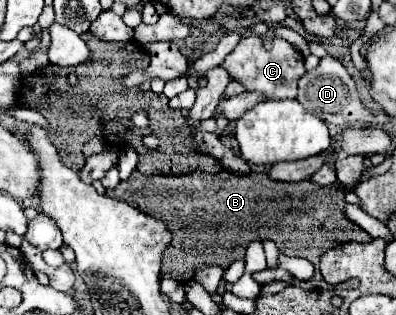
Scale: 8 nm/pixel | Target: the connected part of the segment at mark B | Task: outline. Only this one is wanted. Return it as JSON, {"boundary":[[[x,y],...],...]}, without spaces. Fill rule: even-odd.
{"boundary":[[[133,170],[125,182],[113,190],[107,190],[107,196],[167,220],[169,230],[173,230],[173,240],[163,254],[161,278],[173,278],[185,284],[201,266],[219,266],[227,270],[235,260],[245,258],[249,242],[263,238],[273,240],[285,256],[307,258],[315,267],[315,278],[310,281],[303,282],[297,278],[294,278],[293,284],[272,281],[261,286],[258,297],[280,292],[290,285],[305,289],[335,289],[319,274],[321,254],[345,240],[373,240],[345,216],[343,210],[347,202],[343,186],[317,186],[311,184],[311,180],[289,184],[273,182],[267,174],[259,172],[237,176],[227,170],[219,170],[215,174],[193,172],[189,176],[145,176],[139,170]]]}

